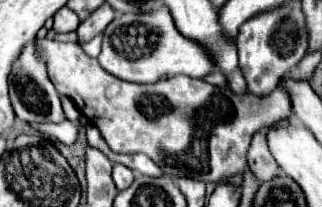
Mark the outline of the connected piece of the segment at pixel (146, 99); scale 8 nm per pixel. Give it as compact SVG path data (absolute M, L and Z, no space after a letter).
M44 38L38 40L38 46L42 50L42 56L46 58L48 74L58 94L70 96L78 106L78 110L84 116L90 116L90 122L100 128L102 138L108 142L108 146L114 152L122 152L122 154L142 152L150 156L164 170L166 176L172 178L188 176L202 182L224 182L236 174L242 174L248 166L246 152L254 132L258 132L264 126L276 124L278 120L294 116L290 92L284 88L284 84L280 84L268 96L252 96L252 94L236 96L228 88L218 88L204 80L196 80L188 76L174 76L154 84L134 84L108 74L98 64L98 60L86 56L78 44L64 44Z

